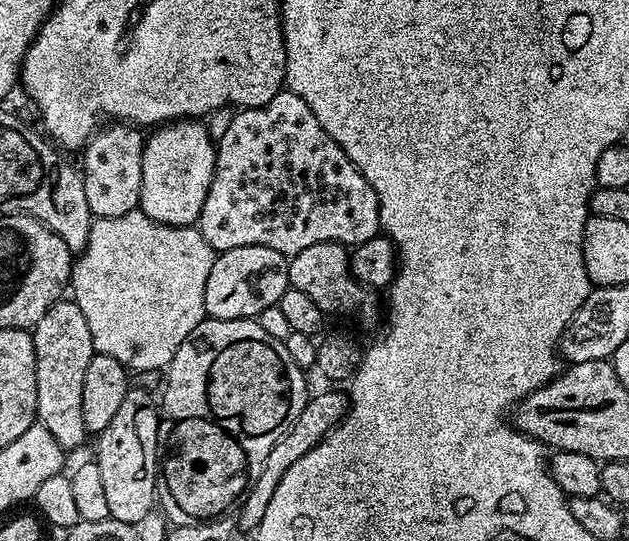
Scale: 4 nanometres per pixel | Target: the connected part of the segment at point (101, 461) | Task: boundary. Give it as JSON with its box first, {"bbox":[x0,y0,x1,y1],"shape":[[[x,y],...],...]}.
{"bbox":[96,390,160,525],"shape":[[[127,390],[120,410],[112,416],[108,429],[104,429],[98,436],[98,455],[96,461],[100,465],[100,473],[104,484],[104,494],[108,500],[108,513],[116,521],[124,521],[135,525],[141,524],[141,519],[150,515],[150,510],[155,510],[156,496],[158,493],[158,473],[160,470],[160,448],[158,445],[158,420],[160,407],[146,391]]]}

